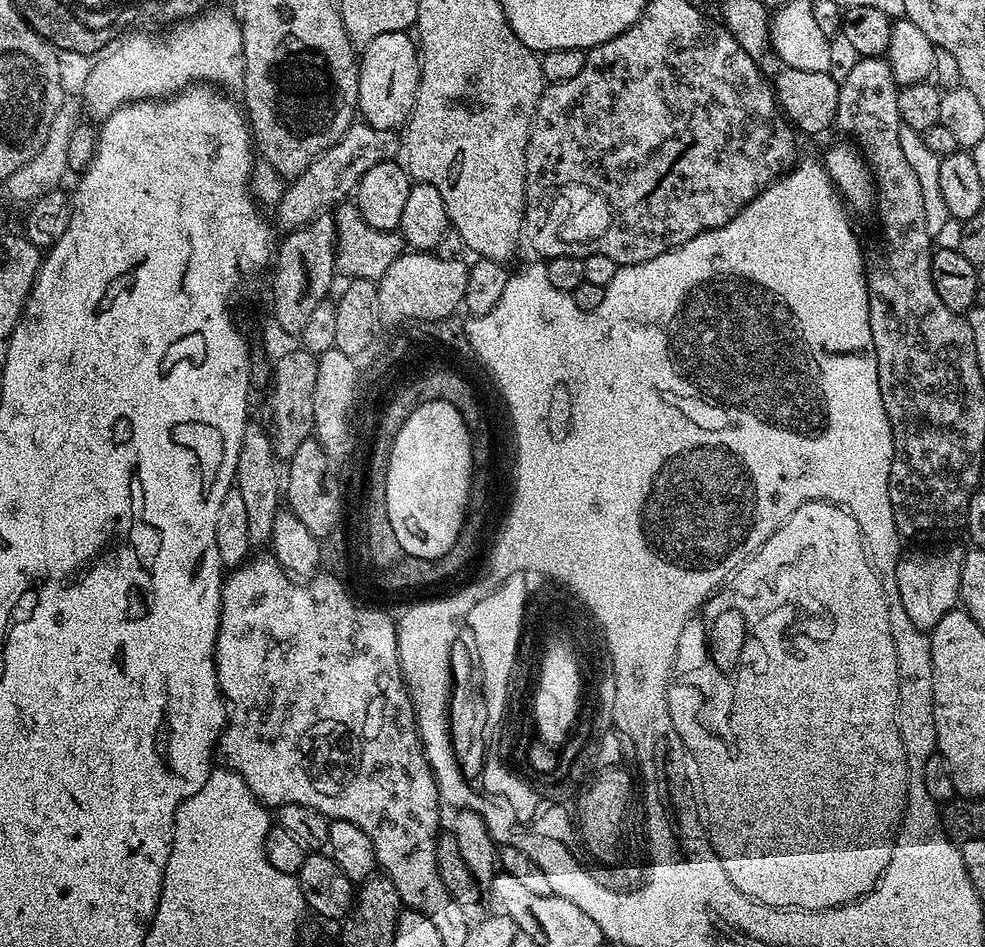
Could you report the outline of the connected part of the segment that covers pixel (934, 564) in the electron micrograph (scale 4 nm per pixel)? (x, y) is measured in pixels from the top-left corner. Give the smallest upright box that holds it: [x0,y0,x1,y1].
[896,548,965,633]

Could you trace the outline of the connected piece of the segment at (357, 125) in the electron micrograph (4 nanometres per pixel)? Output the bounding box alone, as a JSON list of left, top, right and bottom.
[274,122,397,233]

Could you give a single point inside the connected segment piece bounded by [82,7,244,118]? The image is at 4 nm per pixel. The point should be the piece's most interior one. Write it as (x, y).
(210, 48)

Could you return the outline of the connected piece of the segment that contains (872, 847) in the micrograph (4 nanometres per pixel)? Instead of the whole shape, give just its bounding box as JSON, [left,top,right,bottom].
[668,500,908,912]

